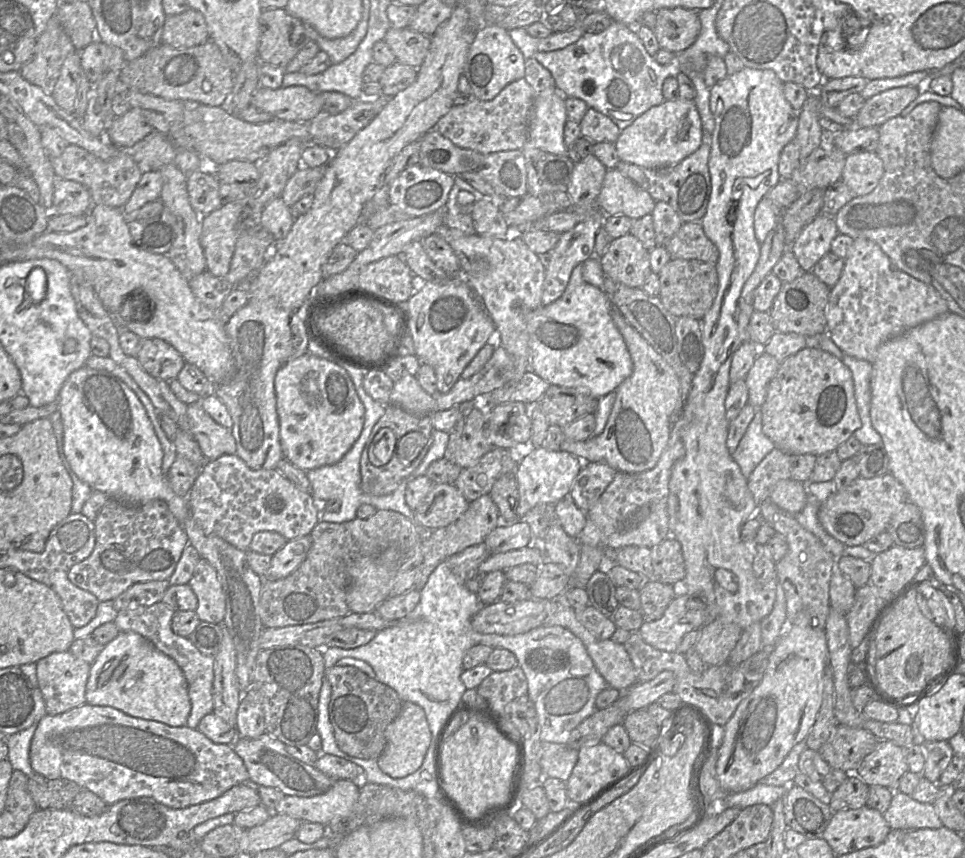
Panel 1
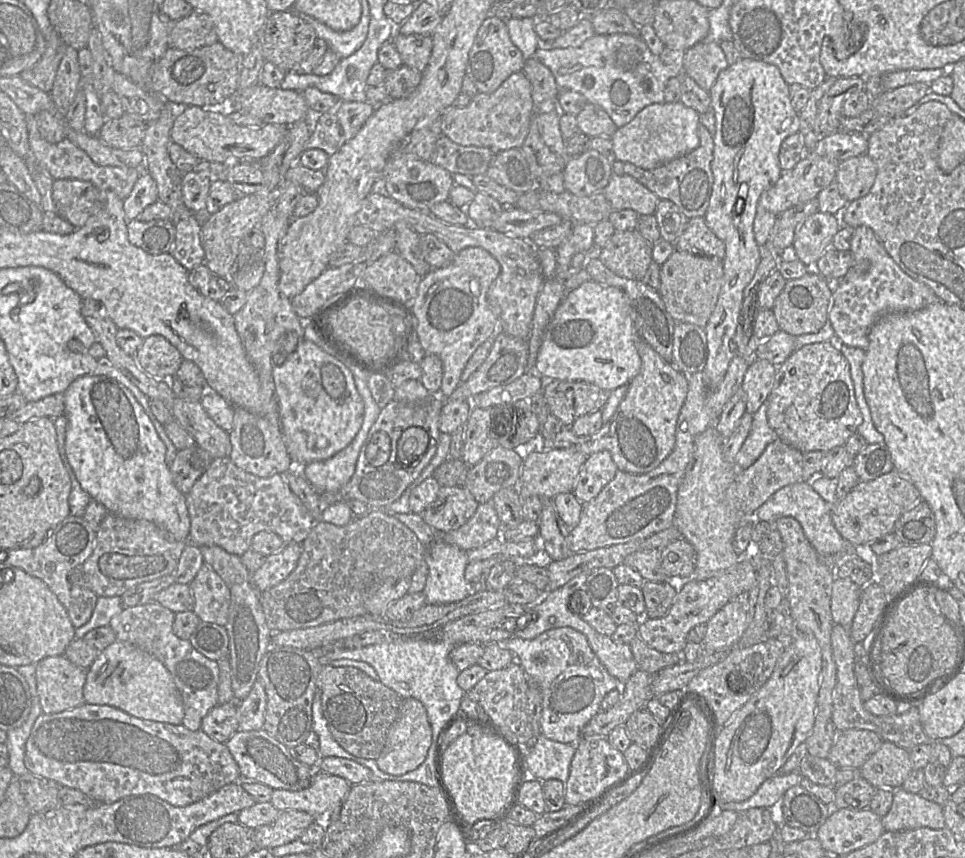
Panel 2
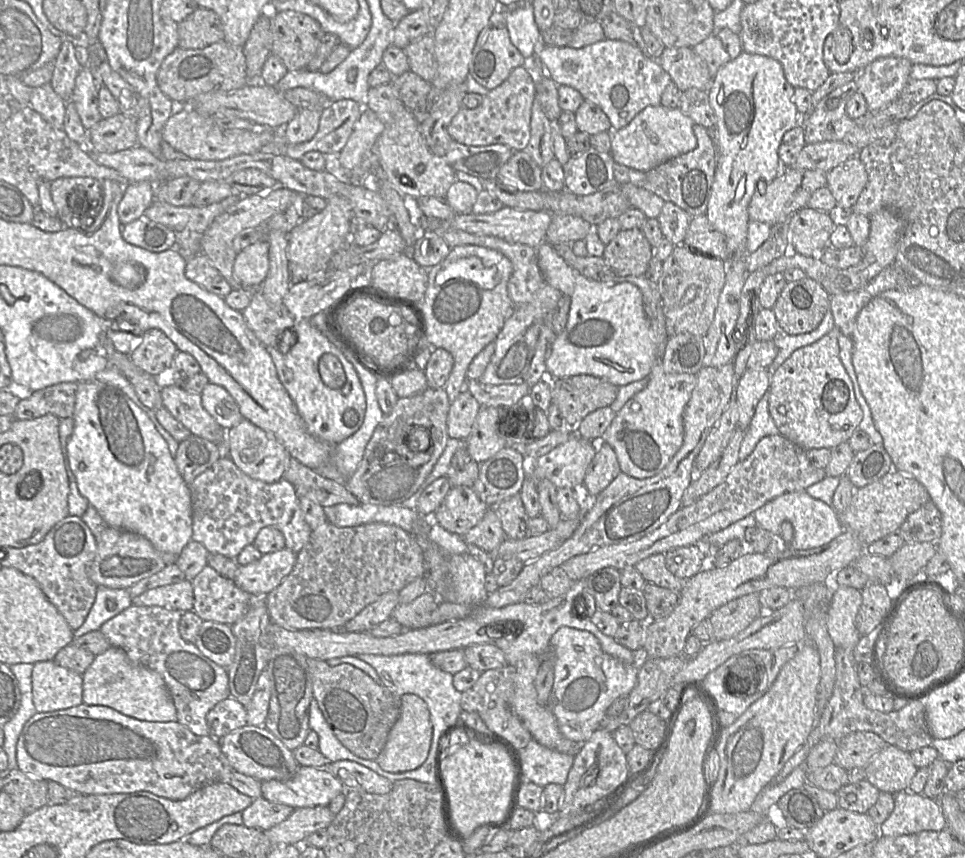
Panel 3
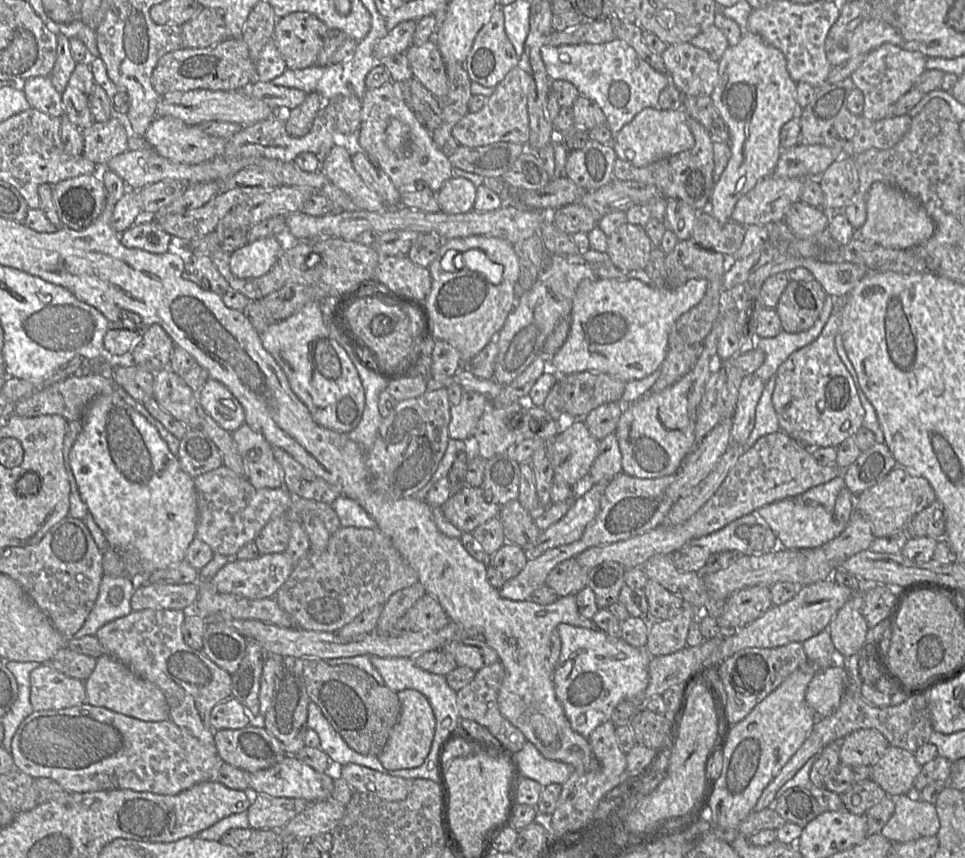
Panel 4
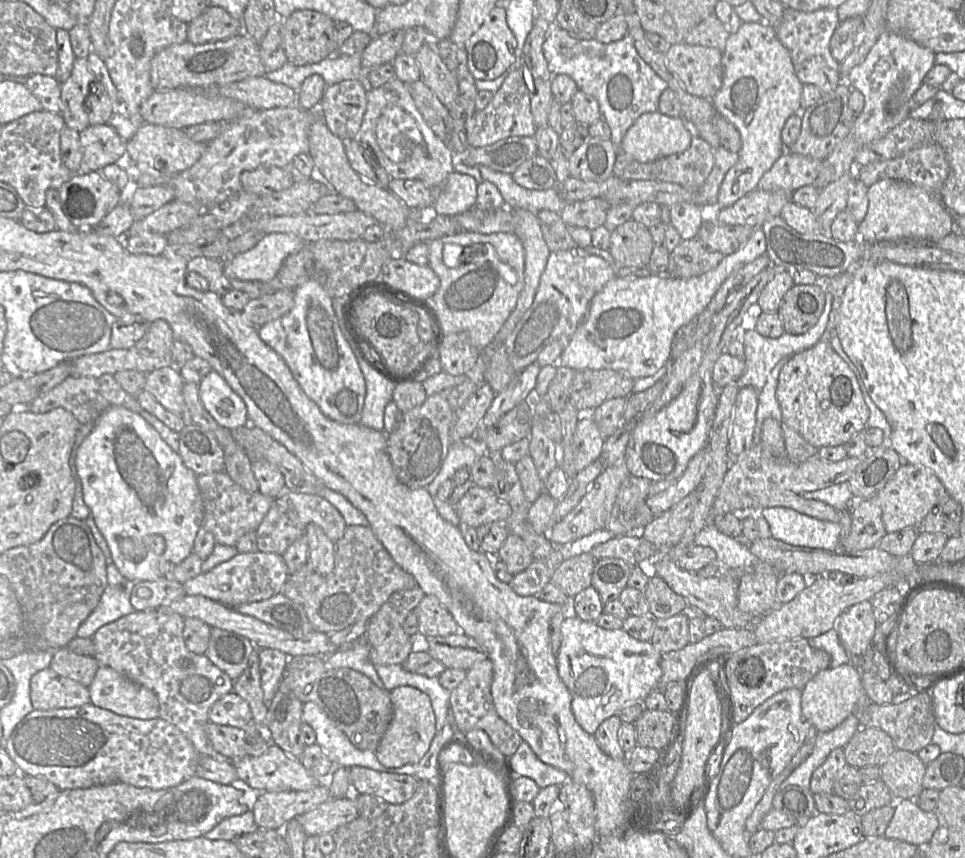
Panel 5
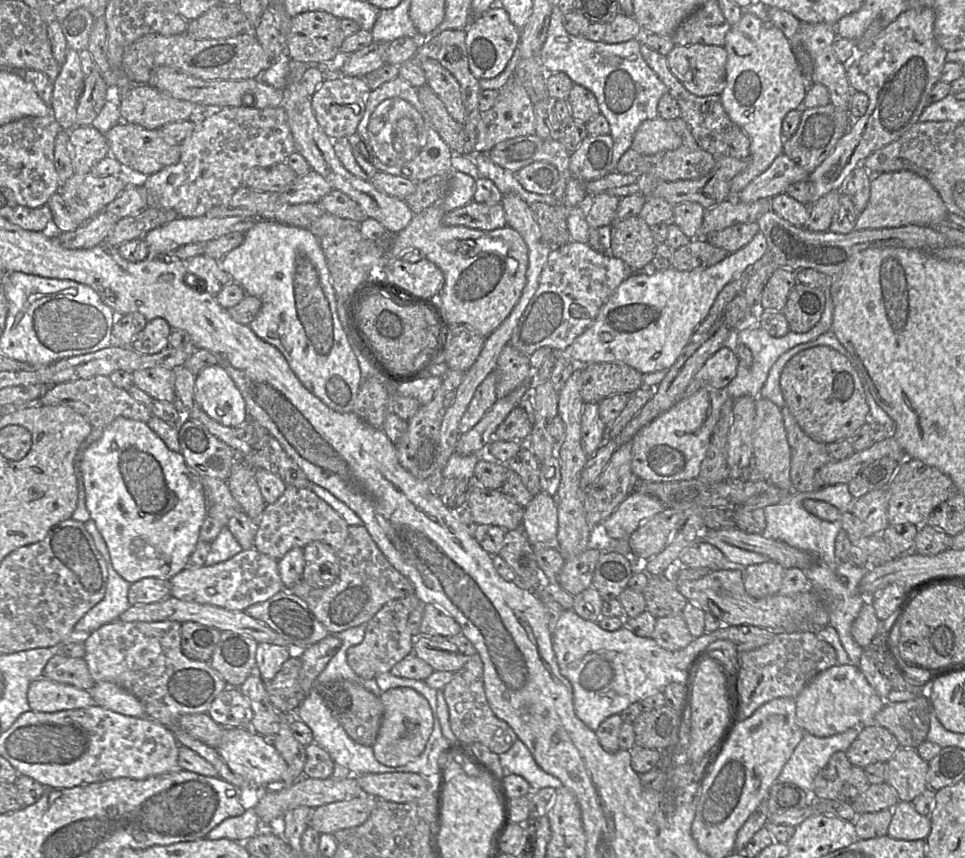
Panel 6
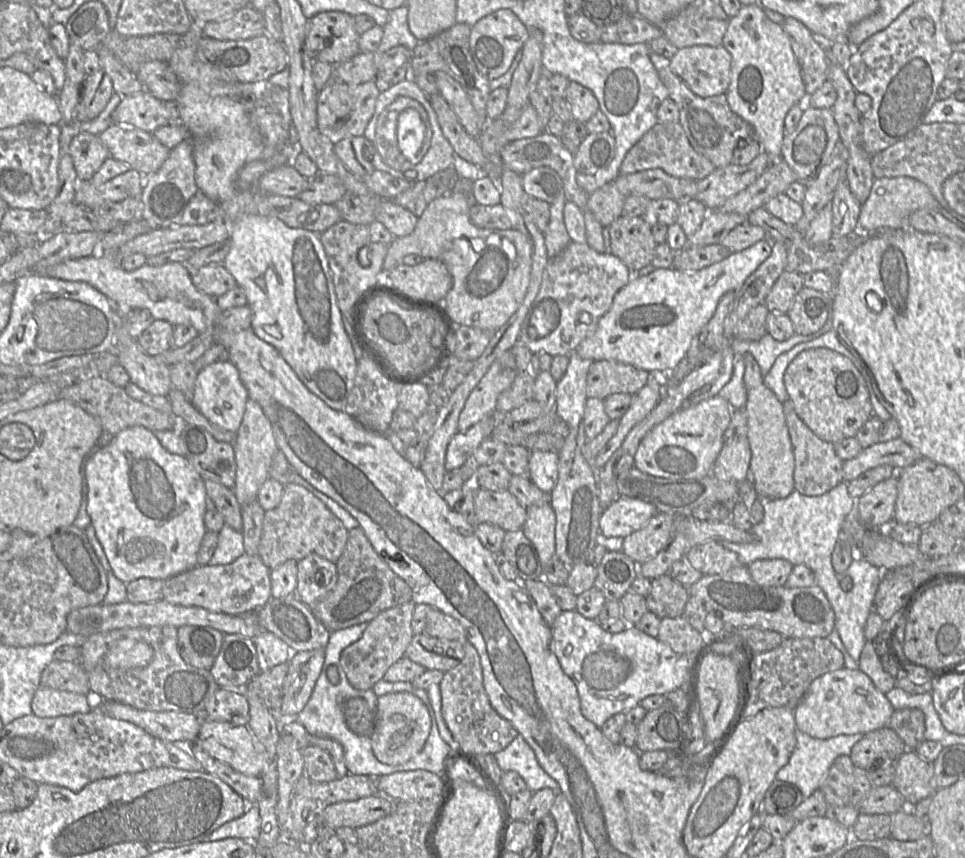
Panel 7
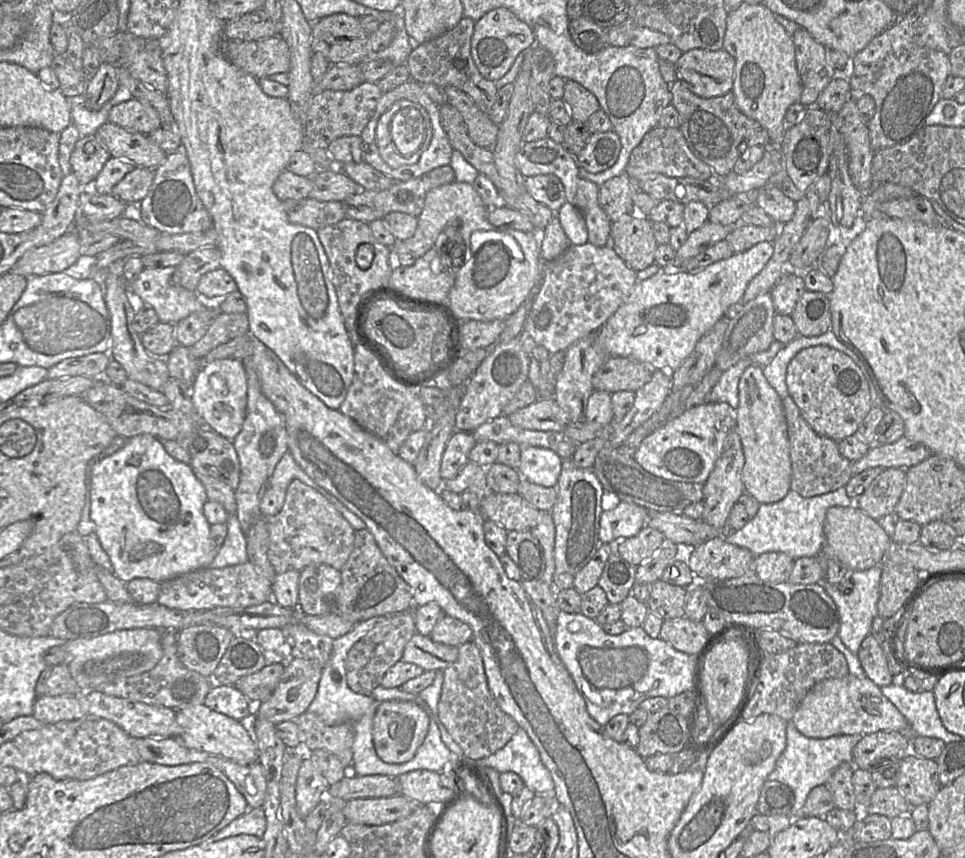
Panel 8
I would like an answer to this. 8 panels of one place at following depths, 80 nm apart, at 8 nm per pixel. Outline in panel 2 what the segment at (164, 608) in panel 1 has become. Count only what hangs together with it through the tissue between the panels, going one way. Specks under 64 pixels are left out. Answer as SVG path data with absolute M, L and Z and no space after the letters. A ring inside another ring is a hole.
M151 601L123 610L112 617L109 626L117 640L130 643L151 654L169 671L180 694L184 707L182 725L191 731L201 730L202 719L218 705L218 683L220 669L218 661L211 660L196 650L189 640L177 637L173 631L175 620L173 611L160 603Z

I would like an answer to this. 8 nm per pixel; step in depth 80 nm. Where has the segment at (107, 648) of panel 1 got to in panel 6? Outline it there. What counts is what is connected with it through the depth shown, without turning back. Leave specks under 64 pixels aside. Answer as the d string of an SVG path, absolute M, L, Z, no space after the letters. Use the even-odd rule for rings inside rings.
M95 682L93 688L88 691L93 697L94 704L127 716L146 716L142 703L134 695L112 682Z

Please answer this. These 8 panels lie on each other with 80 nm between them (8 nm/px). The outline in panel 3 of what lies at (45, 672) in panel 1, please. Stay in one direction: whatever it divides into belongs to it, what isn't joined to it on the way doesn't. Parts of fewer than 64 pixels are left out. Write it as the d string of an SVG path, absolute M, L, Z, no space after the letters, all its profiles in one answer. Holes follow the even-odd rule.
M54 660L34 664L33 703L44 713L71 708L83 703L83 676L59 666Z

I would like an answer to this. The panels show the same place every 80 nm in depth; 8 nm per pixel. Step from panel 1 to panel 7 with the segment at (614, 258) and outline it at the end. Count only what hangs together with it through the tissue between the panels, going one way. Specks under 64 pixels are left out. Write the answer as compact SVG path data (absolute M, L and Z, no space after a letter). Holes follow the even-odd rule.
M620 216L608 226L610 252L632 272L651 264L657 243L642 217Z

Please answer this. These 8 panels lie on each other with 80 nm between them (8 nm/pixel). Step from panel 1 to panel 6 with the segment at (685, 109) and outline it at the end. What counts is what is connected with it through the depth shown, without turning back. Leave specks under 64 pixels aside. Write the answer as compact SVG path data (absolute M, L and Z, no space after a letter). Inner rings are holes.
M660 117L644 120L637 128L631 149L645 155L677 149L681 137L673 130L667 120Z

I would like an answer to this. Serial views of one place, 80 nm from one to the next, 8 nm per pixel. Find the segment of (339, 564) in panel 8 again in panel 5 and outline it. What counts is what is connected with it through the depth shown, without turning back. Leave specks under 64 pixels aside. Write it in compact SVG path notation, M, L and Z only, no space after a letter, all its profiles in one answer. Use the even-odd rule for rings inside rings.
M285 490L274 499L256 530L257 547L261 552L282 555L293 542L305 534L306 527L310 523L320 526L334 543L343 536L347 527L340 512L320 495Z

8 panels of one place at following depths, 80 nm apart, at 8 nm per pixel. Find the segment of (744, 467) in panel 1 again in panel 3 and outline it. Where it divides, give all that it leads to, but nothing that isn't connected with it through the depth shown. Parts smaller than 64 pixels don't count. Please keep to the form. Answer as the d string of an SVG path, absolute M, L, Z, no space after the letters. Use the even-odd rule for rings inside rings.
M769 390L758 402L738 453L739 461L745 460L754 450L757 443L766 436L777 435L779 431L769 413Z

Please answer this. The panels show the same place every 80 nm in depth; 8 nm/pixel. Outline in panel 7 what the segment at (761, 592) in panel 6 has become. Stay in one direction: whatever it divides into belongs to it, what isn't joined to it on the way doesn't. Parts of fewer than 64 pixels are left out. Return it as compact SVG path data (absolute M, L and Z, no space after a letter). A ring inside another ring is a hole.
M784 559L755 560L748 566L752 579L760 586L785 586L793 565Z

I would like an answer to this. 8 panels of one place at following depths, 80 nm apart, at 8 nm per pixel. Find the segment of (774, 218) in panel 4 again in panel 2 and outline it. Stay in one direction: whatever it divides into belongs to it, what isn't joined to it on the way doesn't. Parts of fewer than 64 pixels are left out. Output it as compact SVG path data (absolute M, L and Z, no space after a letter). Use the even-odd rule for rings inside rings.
M806 152L791 170L782 172L778 181L761 194L759 207L778 216L794 206L815 200L824 188L834 182L839 163L832 158Z

